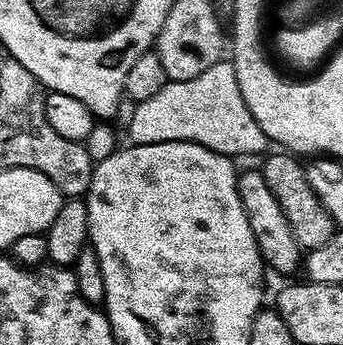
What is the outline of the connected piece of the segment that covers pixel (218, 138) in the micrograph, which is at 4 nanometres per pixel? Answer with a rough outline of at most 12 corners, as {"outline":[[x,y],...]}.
{"outline":[[220,60],[136,103],[134,145],[230,158],[269,139]]}

